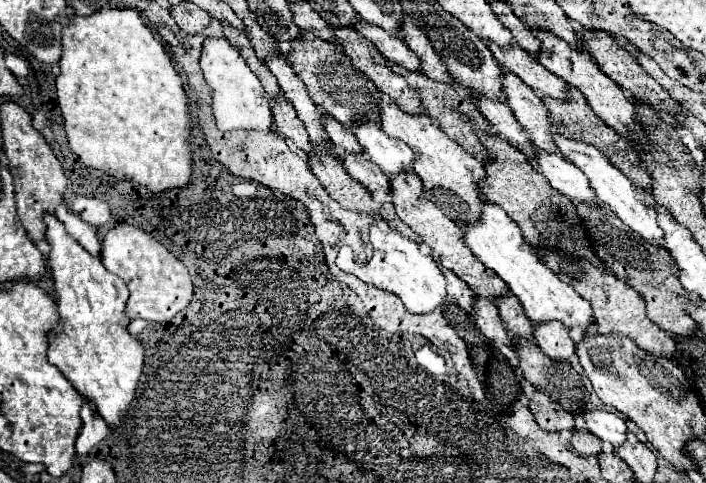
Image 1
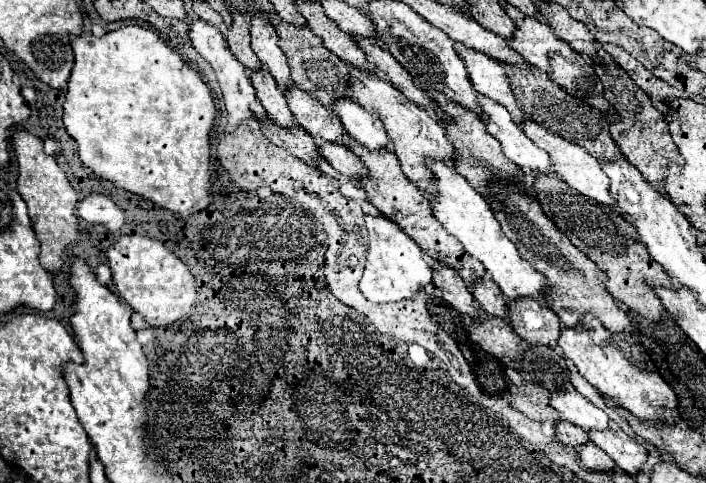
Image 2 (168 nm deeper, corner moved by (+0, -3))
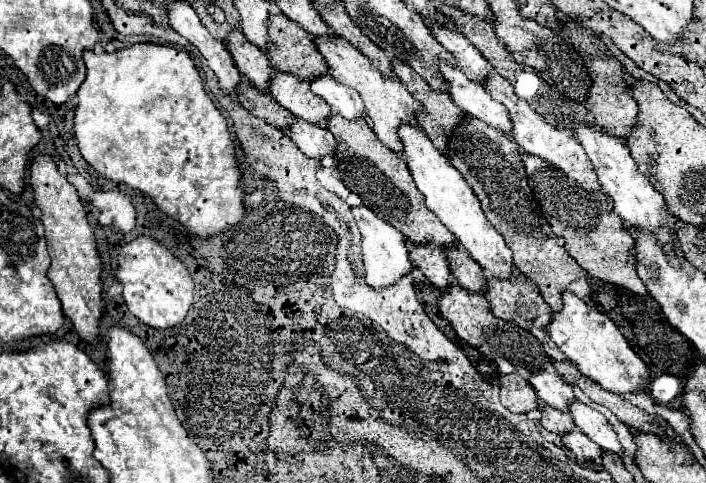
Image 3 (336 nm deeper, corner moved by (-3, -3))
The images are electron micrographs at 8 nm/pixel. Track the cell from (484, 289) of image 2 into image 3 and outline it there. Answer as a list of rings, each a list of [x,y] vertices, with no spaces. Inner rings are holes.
[[[457,244],[457,248],[453,250],[443,250],[443,254],[449,258],[451,272],[461,288],[465,288],[469,294],[487,294],[487,278],[483,276],[483,268],[469,256],[469,252],[461,244]]]

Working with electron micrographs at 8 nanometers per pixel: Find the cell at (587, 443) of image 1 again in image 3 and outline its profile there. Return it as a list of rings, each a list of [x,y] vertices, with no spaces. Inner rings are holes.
[[[539,402],[539,410],[541,410],[541,414],[543,414],[543,416],[541,416],[541,424],[543,424],[543,428],[547,428],[549,432],[555,432],[555,434],[559,434],[559,436],[565,436],[565,434],[577,430],[577,426],[575,426],[575,422],[573,422],[573,418],[571,418],[569,412],[561,412],[561,410],[557,410],[557,408],[551,408],[551,406],[545,404],[545,402]]]

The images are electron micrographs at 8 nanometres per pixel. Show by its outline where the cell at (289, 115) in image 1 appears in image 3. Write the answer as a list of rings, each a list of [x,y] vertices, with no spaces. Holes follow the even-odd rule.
[[[233,30],[233,36],[229,36],[229,42],[225,44],[227,50],[231,52],[235,66],[239,72],[263,94],[269,94],[269,82],[271,82],[271,62],[265,56],[263,50],[253,46],[241,30]]]

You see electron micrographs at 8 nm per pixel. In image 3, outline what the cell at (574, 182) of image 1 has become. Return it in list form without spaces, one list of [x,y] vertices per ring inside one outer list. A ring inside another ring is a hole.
[[[441,64],[441,72],[449,82],[447,92],[463,112],[513,136],[513,122],[509,118],[507,108],[493,100],[483,84],[467,80],[459,68],[451,68],[447,64]]]

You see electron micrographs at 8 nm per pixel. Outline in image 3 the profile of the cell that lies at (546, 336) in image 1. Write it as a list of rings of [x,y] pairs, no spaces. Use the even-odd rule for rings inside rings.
[[[515,270],[509,280],[497,280],[495,276],[487,278],[487,288],[487,298],[497,318],[525,330],[531,330],[533,326],[545,330],[549,326],[553,318],[549,304],[541,298],[537,286],[533,286],[519,270]]]

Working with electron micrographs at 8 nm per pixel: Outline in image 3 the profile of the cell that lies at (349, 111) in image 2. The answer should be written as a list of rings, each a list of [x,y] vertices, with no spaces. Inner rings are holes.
[[[321,76],[321,78],[313,80],[311,90],[319,98],[323,98],[333,108],[333,112],[341,114],[343,118],[347,118],[347,120],[367,118],[361,96],[357,92],[353,92],[351,88],[339,84],[337,80],[333,80],[331,76]]]

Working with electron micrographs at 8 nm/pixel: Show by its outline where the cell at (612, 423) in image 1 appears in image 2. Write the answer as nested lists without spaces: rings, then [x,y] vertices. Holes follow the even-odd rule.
[[[558,390],[550,396],[552,408],[560,414],[562,420],[572,422],[584,430],[606,430],[610,418],[604,410],[590,404],[580,392],[576,390]]]

